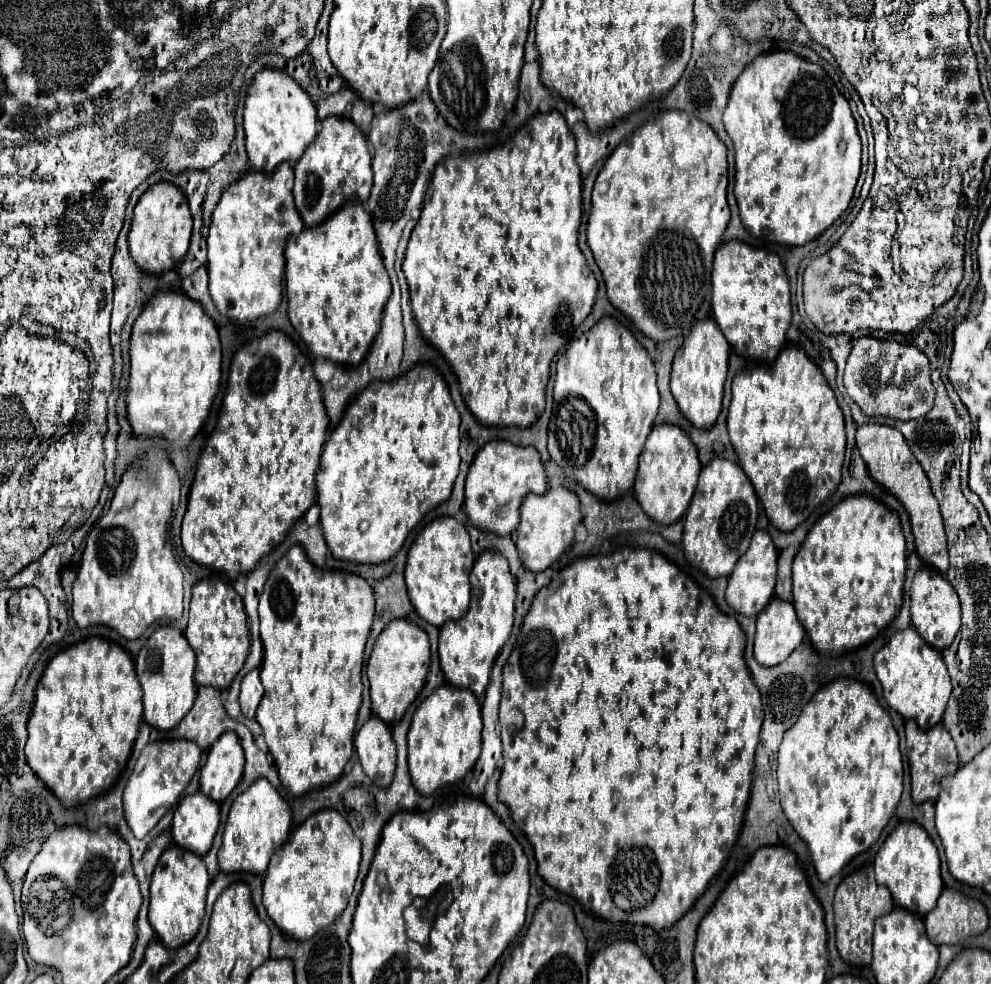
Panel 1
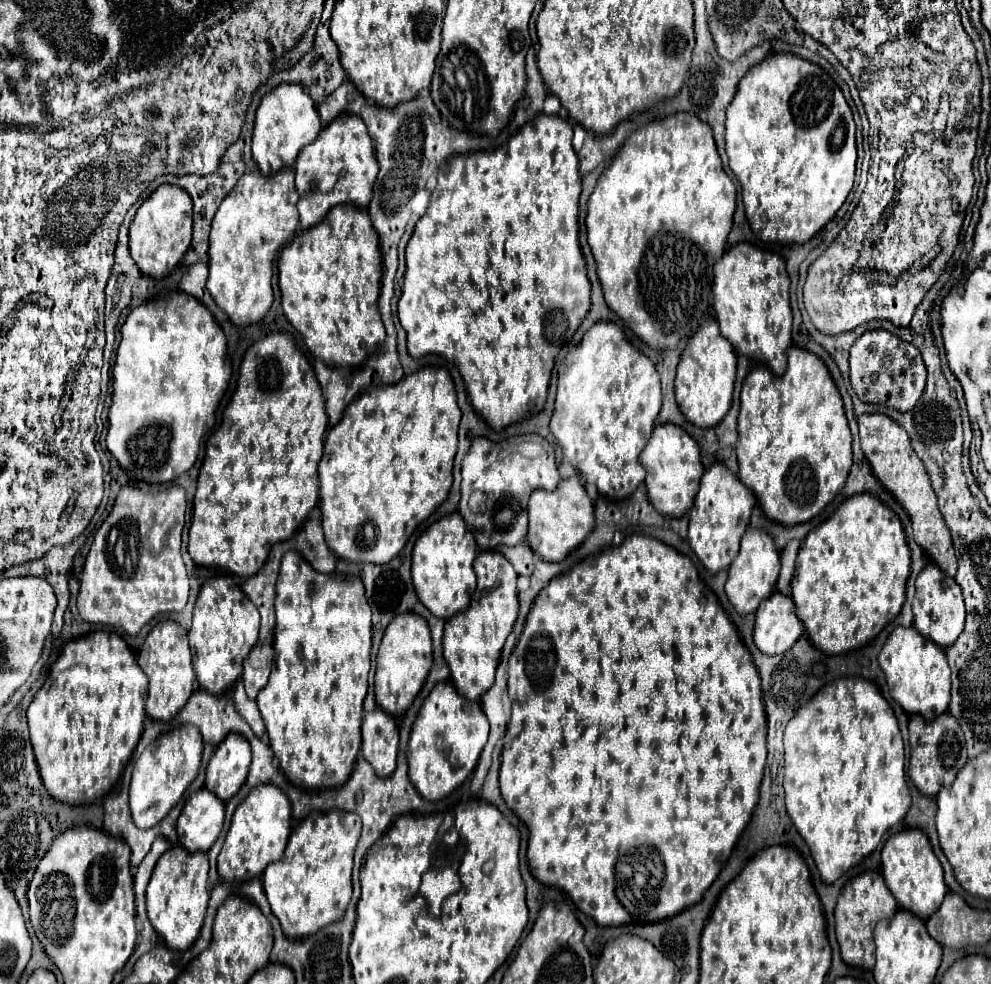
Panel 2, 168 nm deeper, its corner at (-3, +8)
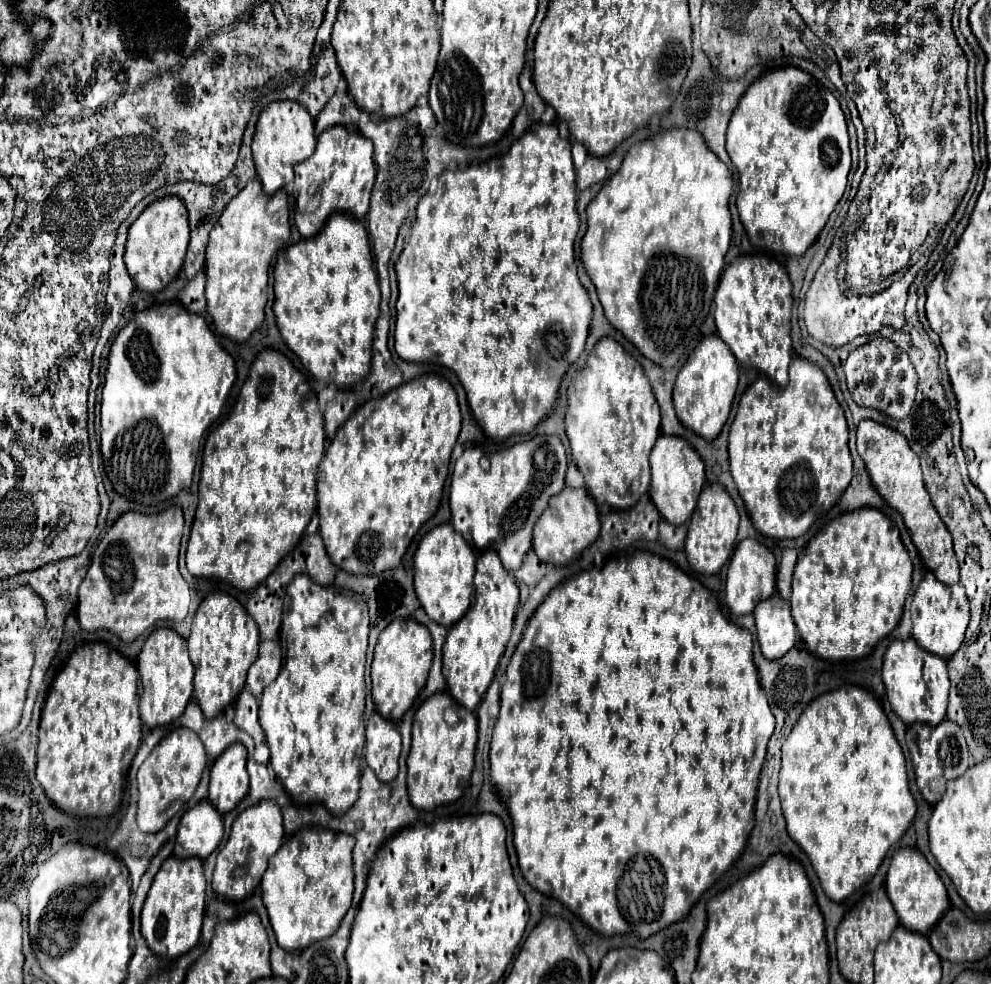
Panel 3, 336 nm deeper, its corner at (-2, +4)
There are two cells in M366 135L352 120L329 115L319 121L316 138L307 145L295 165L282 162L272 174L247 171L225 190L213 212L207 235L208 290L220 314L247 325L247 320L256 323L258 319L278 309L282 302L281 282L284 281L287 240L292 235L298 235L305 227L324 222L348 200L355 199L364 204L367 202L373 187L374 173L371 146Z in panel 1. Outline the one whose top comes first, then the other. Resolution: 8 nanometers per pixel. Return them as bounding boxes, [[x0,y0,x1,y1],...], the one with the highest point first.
[[293,115,374,227],[207,162,306,325]]

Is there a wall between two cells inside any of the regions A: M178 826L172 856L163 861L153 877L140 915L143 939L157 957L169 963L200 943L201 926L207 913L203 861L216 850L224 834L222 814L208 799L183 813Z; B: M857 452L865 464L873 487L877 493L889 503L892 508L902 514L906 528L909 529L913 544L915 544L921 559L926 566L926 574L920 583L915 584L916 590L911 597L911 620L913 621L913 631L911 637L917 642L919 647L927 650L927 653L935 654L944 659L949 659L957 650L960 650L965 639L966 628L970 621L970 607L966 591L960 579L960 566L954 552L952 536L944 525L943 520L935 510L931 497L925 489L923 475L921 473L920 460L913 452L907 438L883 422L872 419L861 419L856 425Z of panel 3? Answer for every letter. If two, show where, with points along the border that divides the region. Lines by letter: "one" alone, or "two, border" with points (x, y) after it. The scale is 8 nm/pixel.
A: two, border (172, 855), (180, 859), (198, 857), (202, 861)
B: two, border (927, 570), (948, 585), (958, 583)

